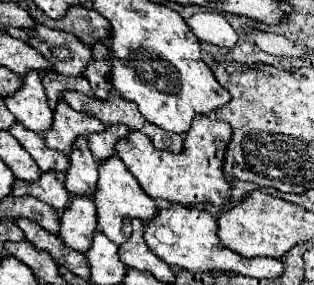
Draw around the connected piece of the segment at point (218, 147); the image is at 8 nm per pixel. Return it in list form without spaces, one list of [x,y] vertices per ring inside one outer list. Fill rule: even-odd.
[[[197,115],[189,127],[189,133],[185,133],[181,153],[157,149],[141,131],[129,131],[125,139],[119,139],[115,143],[115,153],[133,173],[141,189],[153,199],[165,199],[187,207],[195,203],[223,205],[231,195],[231,185],[221,169],[229,137],[231,127],[225,121],[215,115]]]

